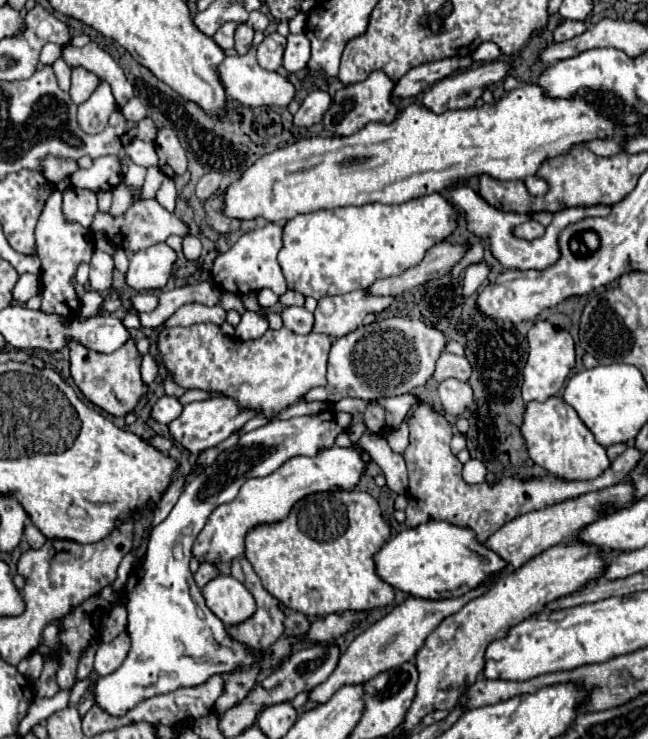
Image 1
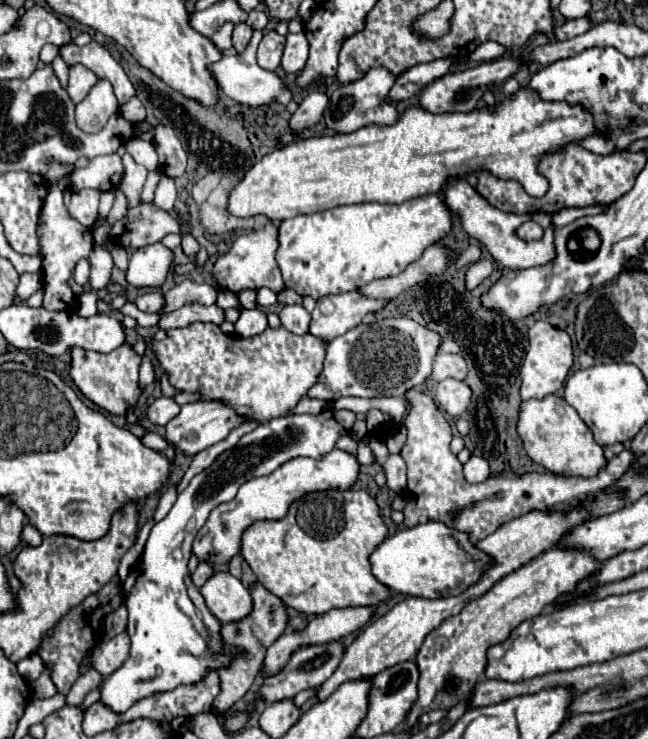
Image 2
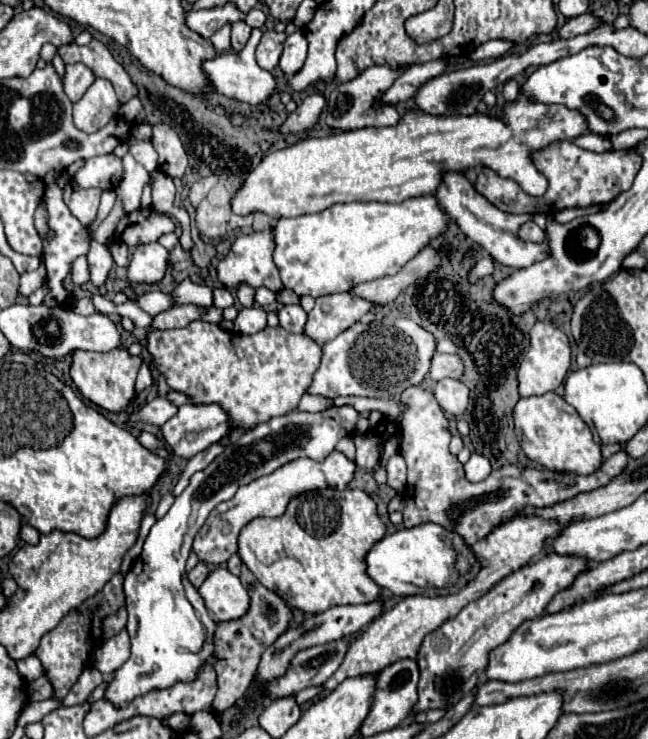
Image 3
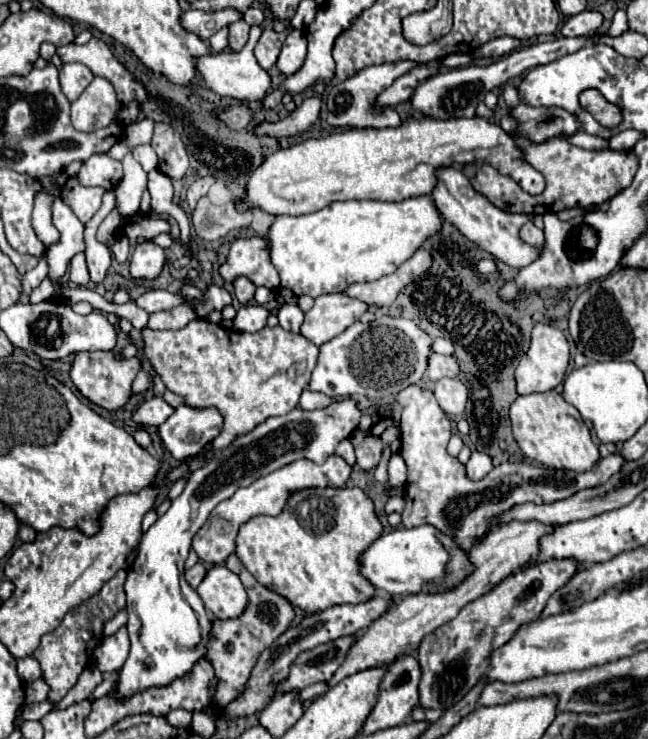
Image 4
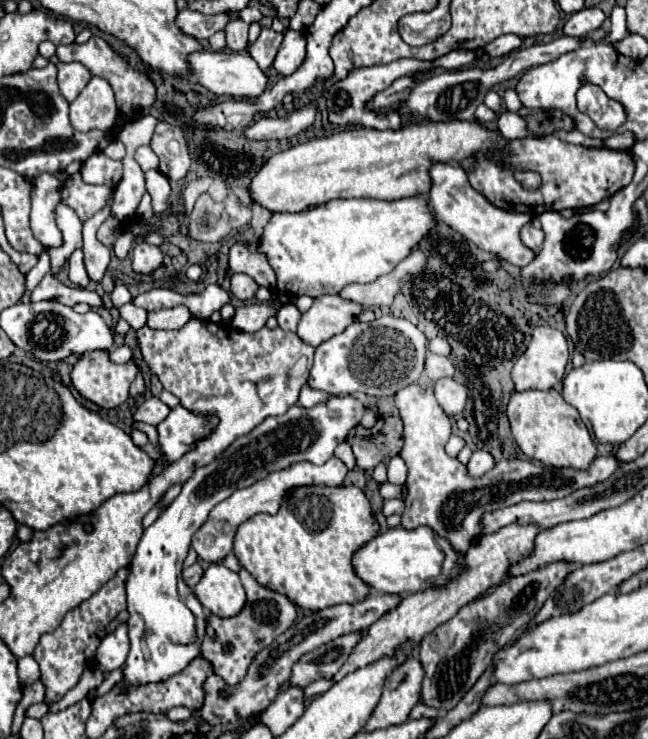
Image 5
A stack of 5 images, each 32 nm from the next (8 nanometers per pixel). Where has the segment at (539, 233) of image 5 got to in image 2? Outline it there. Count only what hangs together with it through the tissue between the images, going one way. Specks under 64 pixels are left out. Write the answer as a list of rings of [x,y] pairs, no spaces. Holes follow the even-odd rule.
[[[532,220],[530,222],[524,222],[520,228],[518,228],[518,236],[525,241],[539,240],[544,235],[544,229],[539,224],[534,224]]]

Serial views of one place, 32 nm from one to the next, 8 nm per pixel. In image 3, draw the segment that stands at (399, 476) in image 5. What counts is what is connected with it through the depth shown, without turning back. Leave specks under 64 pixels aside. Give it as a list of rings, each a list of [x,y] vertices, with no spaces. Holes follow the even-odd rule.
[[[394,454],[388,460],[386,472],[388,472],[388,486],[394,488],[396,492],[404,492],[404,486],[406,486],[406,462],[404,462],[404,458],[400,454]]]

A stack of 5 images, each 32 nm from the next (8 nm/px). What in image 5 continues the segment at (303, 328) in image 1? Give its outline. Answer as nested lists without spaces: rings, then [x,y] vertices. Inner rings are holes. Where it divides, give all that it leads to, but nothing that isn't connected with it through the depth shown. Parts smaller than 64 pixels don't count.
[[[284,304],[280,308],[280,312],[276,314],[276,320],[278,320],[278,326],[282,330],[290,330],[294,332],[296,330],[296,322],[300,322],[300,312],[294,304]]]

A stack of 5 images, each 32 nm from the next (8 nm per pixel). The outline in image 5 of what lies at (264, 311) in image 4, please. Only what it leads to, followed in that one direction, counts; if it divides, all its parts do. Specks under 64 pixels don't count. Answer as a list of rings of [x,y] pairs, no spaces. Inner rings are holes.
[[[272,292],[272,300],[270,304],[266,302],[256,302],[256,304],[246,304],[236,308],[234,316],[232,316],[232,326],[242,330],[242,332],[256,332],[260,328],[264,328],[266,320],[270,316],[276,316],[278,308],[282,306],[282,302],[278,300],[278,294]]]

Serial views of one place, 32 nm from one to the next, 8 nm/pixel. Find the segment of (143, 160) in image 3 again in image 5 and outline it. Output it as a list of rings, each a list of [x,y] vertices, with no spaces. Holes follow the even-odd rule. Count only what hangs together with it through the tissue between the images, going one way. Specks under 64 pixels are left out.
[[[140,146],[140,148],[136,150],[136,162],[140,164],[142,170],[158,168],[158,156],[152,152],[150,146]]]

